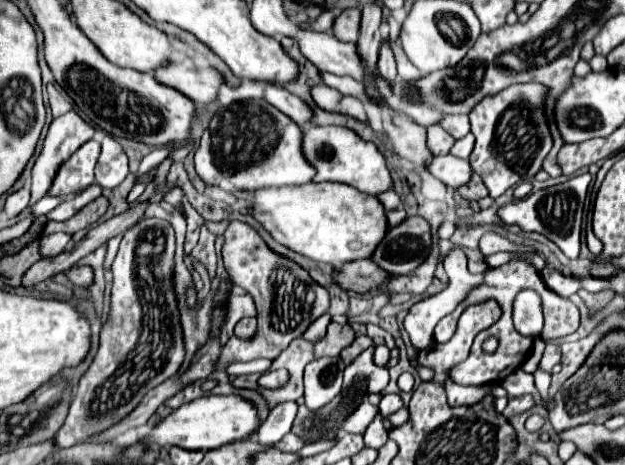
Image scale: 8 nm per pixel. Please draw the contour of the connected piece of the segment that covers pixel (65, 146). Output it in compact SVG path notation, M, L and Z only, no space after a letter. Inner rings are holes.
M69 111L49 125L45 137L43 153L37 157L33 167L33 185L31 185L31 207L47 195L57 171L61 165L89 139L93 139L95 129L81 119L75 111Z

